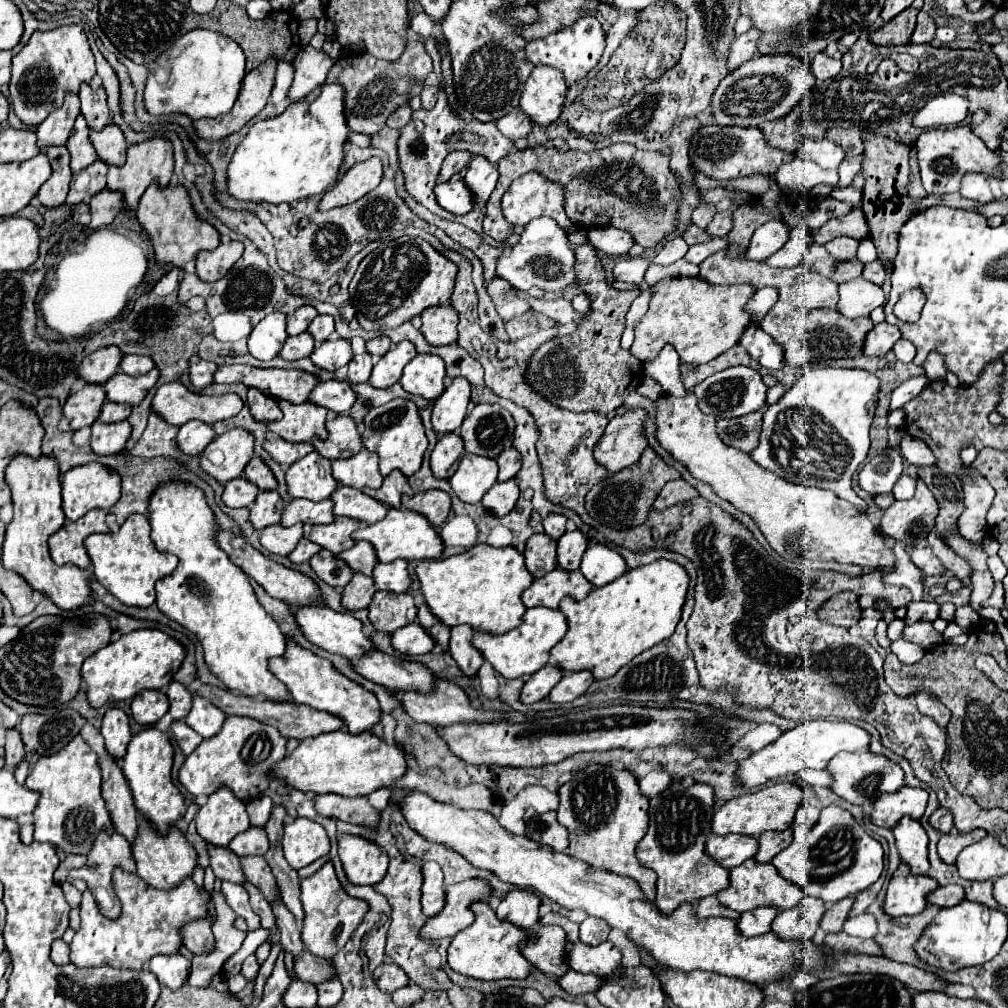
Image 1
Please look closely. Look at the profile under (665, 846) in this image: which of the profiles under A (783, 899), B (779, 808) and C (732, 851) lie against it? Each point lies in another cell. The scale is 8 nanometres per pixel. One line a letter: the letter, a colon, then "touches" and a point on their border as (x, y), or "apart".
A: touches (727, 886)
B: touches (710, 823)
C: touches (710, 856)

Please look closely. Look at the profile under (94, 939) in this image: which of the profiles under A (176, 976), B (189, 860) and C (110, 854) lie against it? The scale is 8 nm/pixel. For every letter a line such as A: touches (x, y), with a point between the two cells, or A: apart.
A: touches (160, 954)
B: touches (159, 888)
C: touches (113, 876)

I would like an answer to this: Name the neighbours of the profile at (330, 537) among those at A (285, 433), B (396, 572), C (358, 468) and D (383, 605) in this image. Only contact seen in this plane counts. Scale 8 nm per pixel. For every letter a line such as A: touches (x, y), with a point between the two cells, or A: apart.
A: apart
B: apart
C: apart
D: apart

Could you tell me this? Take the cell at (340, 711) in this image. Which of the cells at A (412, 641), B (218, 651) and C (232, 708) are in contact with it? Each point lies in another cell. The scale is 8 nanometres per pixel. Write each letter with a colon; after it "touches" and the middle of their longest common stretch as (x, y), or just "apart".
A: apart
B: touches (274, 674)
C: touches (321, 710)

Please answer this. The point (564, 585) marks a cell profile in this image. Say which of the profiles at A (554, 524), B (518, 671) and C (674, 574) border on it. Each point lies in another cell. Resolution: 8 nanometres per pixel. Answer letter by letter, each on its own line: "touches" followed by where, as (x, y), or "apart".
A: apart
B: touches (542, 607)
C: touches (574, 599)

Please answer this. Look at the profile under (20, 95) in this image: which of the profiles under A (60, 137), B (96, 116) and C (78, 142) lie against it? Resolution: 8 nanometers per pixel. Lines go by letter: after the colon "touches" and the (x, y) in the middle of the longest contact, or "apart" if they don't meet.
A: touches (58, 107)
B: touches (81, 85)
C: apart

